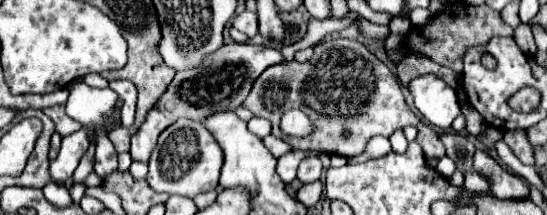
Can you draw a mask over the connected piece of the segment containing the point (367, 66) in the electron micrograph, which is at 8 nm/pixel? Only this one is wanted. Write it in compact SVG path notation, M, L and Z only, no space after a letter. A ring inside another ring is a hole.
M336 38L320 42L314 46L314 56L308 62L300 64L292 60L266 68L252 86L250 96L246 96L244 108L248 108L254 116L270 120L272 134L290 144L294 150L326 150L328 154L350 158L358 156L372 136L392 136L396 128L412 124L418 127L418 143L426 158L439 159L446 154L438 133L420 122L408 108L402 86L392 68L356 40ZM292 108L310 116L314 124L314 132L310 136L290 138L280 130L280 116ZM344 128L350 130L350 138L342 138Z

